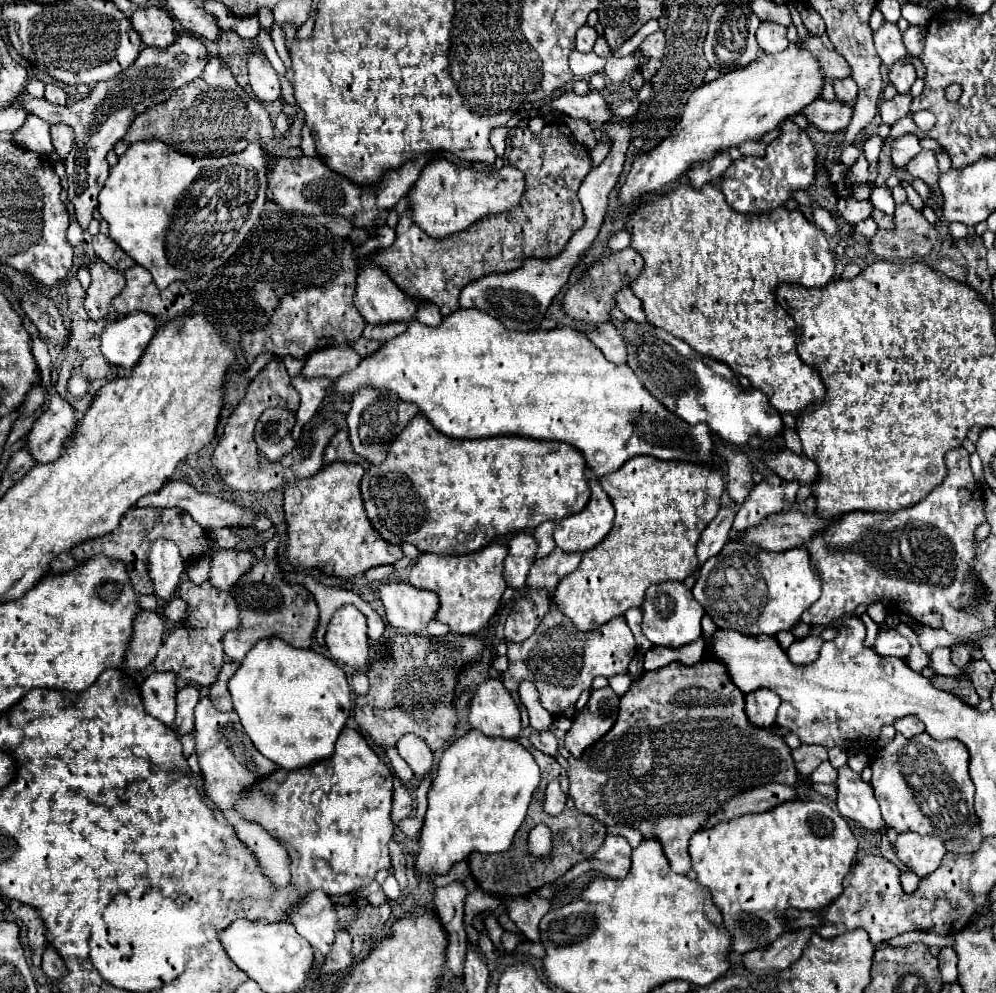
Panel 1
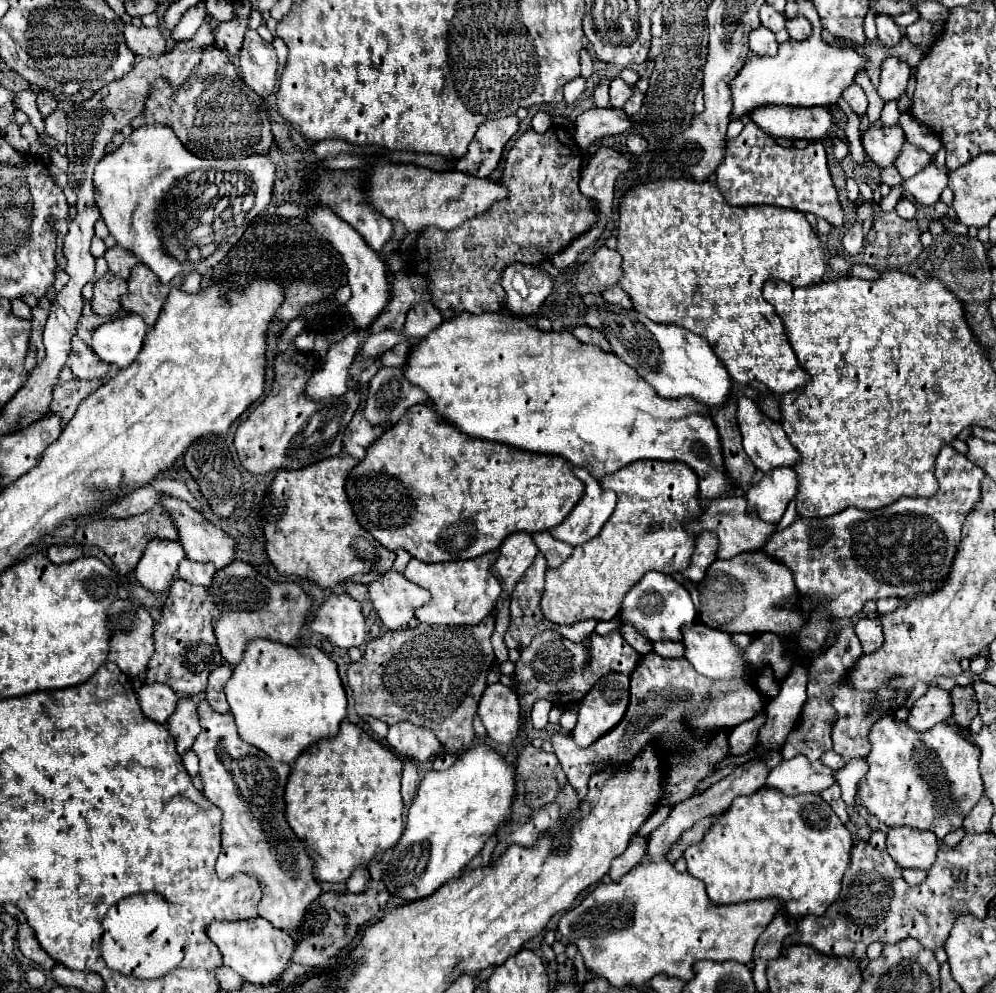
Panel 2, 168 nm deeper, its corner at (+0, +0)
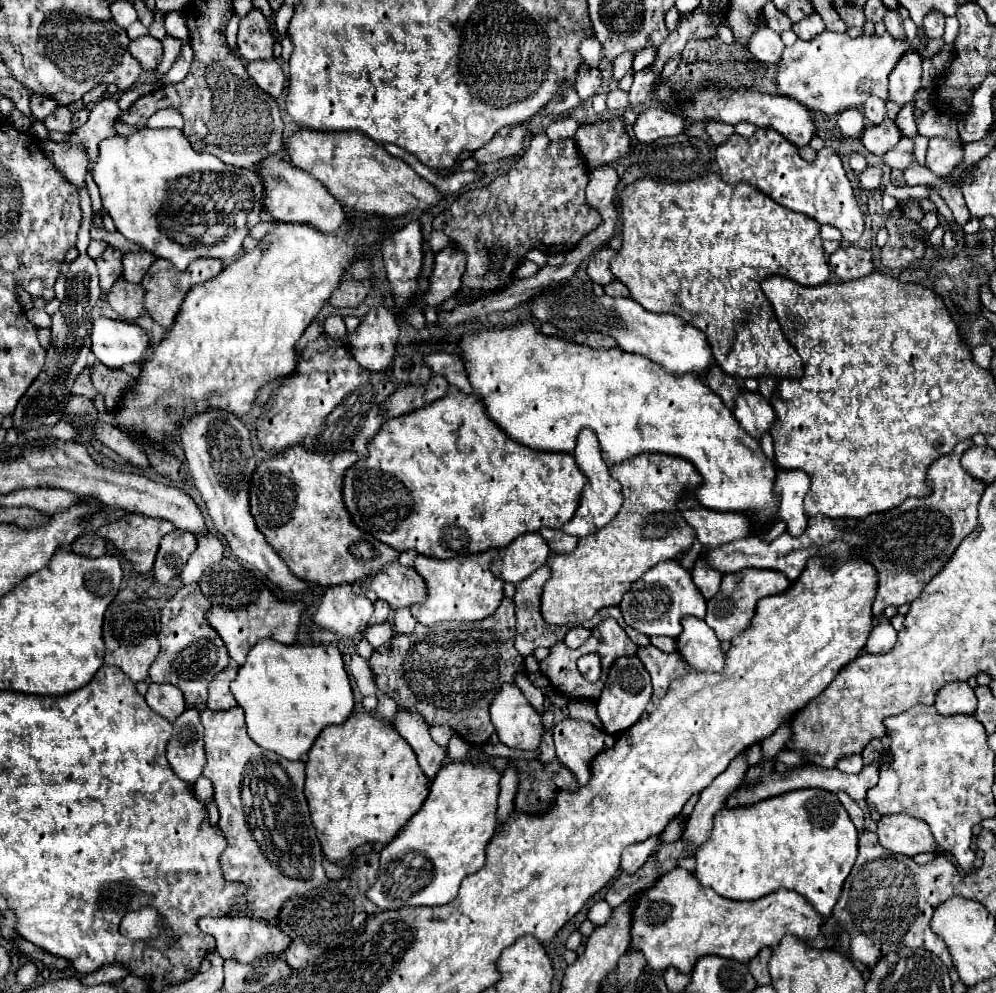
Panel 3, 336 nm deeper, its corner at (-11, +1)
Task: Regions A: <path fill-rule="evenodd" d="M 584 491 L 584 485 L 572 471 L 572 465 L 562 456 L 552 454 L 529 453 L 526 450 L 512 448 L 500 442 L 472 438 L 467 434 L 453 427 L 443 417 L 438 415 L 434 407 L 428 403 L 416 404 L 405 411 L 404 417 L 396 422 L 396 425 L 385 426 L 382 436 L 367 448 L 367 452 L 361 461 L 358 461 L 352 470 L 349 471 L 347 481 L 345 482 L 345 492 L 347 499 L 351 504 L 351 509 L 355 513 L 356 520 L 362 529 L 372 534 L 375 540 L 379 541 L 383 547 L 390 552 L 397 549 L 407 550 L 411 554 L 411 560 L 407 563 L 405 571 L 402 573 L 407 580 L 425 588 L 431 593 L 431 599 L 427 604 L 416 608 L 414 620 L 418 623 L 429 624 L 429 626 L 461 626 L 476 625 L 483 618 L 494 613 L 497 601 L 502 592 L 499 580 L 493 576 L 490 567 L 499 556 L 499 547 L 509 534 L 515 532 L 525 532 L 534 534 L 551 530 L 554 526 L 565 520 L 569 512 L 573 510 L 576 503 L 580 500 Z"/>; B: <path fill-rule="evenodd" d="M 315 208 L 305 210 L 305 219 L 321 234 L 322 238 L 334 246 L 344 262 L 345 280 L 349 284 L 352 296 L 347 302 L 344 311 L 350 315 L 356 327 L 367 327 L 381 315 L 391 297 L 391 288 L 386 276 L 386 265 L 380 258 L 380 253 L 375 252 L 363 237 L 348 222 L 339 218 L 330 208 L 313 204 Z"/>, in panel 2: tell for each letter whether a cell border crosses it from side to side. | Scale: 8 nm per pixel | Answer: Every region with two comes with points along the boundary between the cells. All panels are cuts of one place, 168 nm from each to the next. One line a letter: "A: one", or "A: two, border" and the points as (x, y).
A: two, border (497, 550), (488, 551), (468, 559), (437, 562), (426, 562), (416, 557), (411, 557)
B: one

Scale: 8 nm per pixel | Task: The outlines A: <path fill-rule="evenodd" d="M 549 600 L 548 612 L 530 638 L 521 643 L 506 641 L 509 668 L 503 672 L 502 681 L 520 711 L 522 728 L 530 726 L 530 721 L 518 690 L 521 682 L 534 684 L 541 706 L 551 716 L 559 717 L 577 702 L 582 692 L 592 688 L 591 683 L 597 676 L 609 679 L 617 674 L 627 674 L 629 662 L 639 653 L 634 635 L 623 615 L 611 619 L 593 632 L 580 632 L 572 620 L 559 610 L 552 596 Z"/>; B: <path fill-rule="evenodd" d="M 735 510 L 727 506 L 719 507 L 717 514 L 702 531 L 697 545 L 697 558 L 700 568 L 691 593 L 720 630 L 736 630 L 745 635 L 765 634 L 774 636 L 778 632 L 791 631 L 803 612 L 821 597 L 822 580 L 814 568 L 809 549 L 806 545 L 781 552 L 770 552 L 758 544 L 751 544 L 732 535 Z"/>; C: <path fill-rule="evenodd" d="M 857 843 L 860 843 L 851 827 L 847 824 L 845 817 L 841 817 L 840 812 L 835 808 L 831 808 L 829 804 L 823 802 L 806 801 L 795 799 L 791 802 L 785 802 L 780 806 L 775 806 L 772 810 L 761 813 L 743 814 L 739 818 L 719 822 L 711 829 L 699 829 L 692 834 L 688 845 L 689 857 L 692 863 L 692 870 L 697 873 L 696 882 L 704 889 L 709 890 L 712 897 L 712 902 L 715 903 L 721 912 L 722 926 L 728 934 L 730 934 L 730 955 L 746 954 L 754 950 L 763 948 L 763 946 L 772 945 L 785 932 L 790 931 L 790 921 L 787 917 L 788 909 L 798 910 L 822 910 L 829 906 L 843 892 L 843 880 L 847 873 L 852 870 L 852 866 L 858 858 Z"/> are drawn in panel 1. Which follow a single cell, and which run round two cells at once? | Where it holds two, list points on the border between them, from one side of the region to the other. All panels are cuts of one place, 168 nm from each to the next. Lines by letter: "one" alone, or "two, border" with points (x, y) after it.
A: one
B: two, border (732, 535), (717, 553), (700, 565)
C: one

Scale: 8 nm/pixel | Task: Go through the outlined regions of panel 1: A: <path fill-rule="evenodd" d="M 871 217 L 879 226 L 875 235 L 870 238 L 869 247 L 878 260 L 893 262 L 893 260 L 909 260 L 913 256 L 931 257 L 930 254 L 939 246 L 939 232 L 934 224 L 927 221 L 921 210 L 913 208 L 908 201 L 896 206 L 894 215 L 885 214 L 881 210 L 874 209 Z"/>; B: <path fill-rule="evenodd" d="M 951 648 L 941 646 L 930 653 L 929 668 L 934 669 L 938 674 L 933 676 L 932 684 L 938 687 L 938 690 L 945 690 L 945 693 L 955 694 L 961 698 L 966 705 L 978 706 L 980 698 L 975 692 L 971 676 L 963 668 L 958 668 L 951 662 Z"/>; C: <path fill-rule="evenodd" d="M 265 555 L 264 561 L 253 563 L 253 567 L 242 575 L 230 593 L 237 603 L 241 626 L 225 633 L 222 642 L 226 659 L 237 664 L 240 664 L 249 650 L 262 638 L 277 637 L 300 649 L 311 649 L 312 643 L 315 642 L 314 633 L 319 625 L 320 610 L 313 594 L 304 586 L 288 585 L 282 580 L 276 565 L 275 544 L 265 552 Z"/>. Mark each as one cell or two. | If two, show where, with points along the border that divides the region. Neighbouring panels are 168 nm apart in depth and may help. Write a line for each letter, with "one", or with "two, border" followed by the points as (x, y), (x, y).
A: two, border (894, 215), (893, 229), (879, 229)
B: two, border (938, 675), (966, 677), (970, 680)
C: one

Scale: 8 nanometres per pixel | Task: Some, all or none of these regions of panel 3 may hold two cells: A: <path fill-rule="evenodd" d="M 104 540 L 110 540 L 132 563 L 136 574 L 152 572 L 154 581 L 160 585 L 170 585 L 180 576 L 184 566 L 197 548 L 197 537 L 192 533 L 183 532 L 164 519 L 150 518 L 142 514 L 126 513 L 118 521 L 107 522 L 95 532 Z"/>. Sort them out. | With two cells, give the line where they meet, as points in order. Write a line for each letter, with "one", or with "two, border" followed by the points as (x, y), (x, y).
A: two, border (175, 528), (159, 541), (151, 571)

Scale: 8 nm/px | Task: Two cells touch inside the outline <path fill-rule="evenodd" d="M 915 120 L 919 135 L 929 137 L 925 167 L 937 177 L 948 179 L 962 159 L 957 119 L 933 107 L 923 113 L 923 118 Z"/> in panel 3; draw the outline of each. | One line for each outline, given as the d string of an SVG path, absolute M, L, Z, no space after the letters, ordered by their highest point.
M935 108L923 113L923 118L915 118L919 135L934 138L939 137L951 142L959 142L958 125L955 116L949 113L939 112Z
M939 137L929 138L925 167L937 177L948 179L954 167L961 163L961 144L961 141L951 142Z

